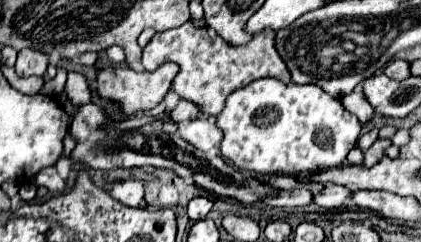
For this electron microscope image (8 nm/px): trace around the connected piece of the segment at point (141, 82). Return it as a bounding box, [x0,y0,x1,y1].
[96,63,180,115]

